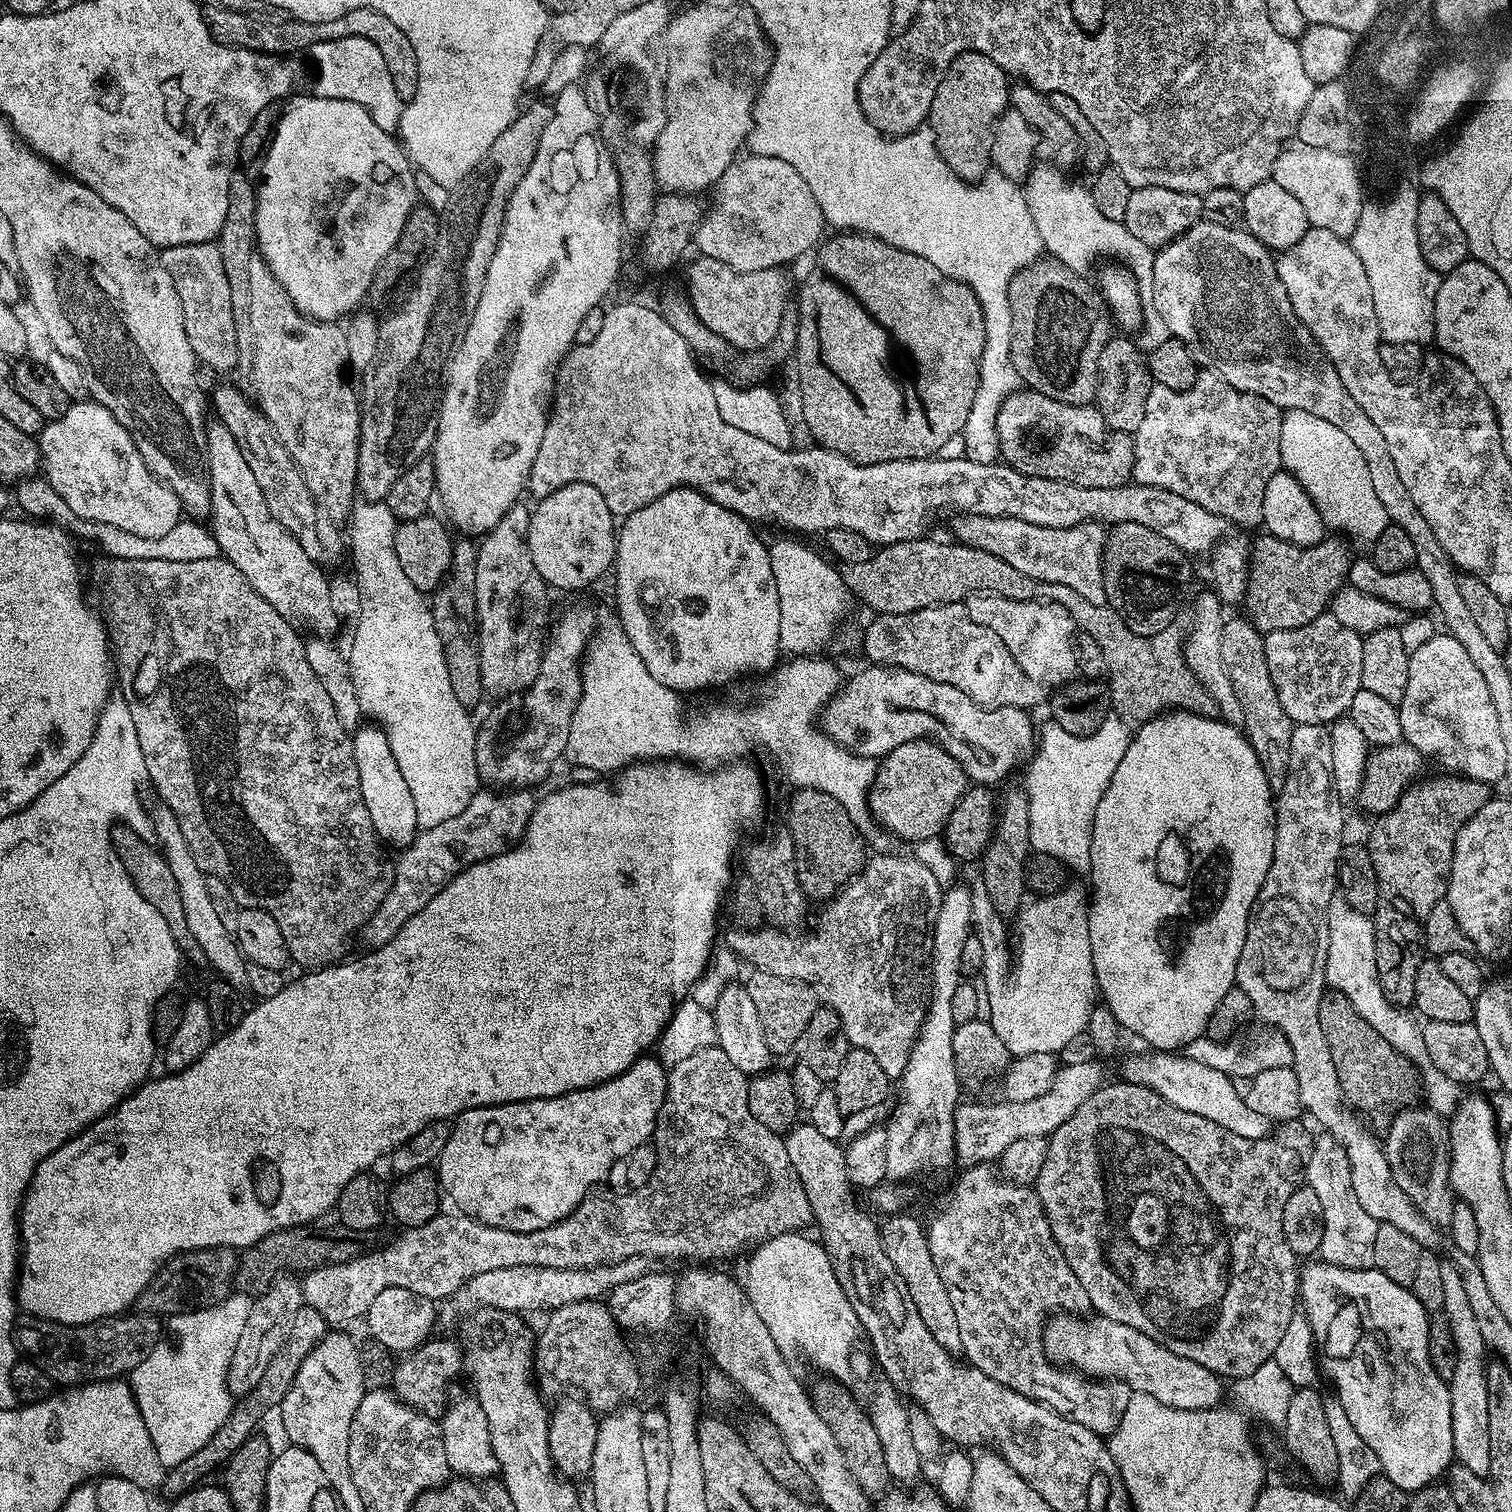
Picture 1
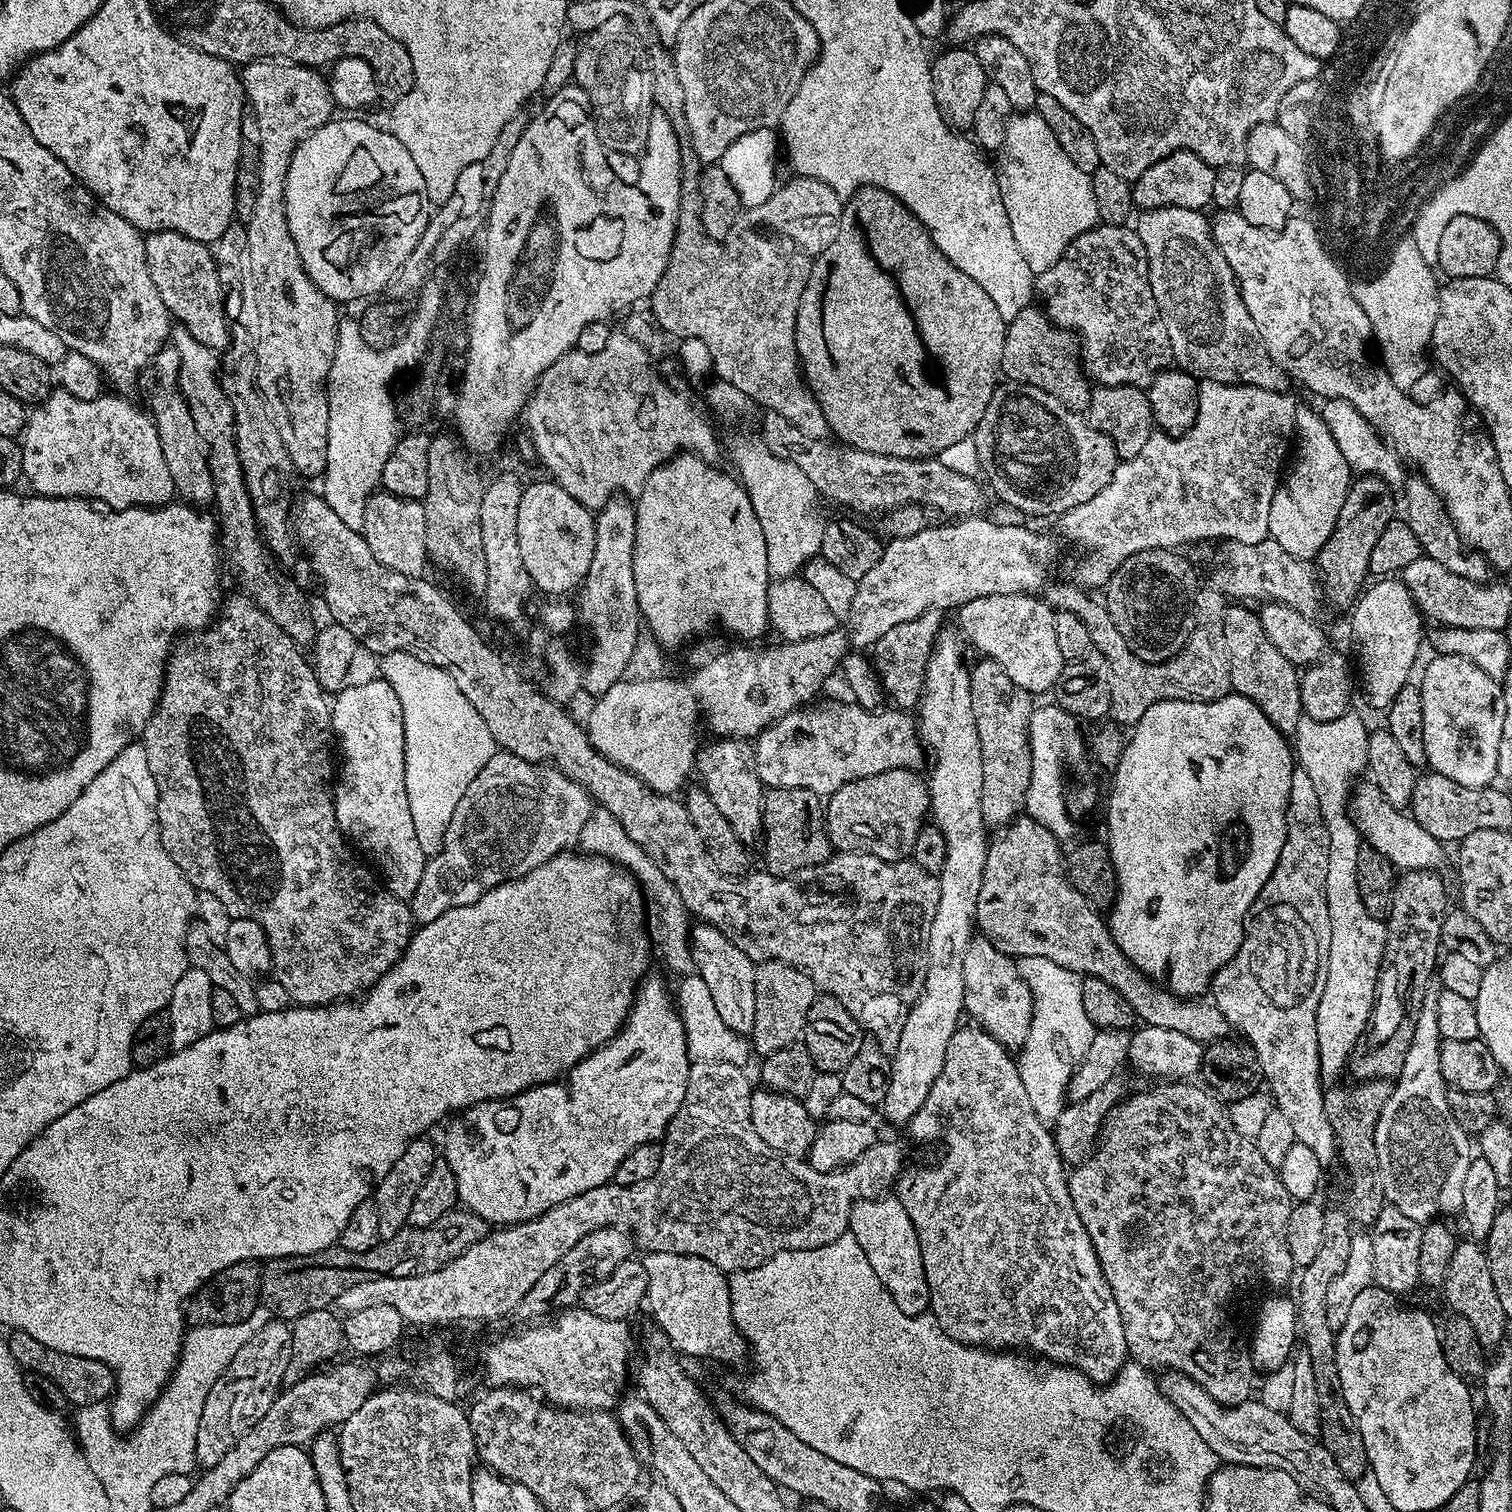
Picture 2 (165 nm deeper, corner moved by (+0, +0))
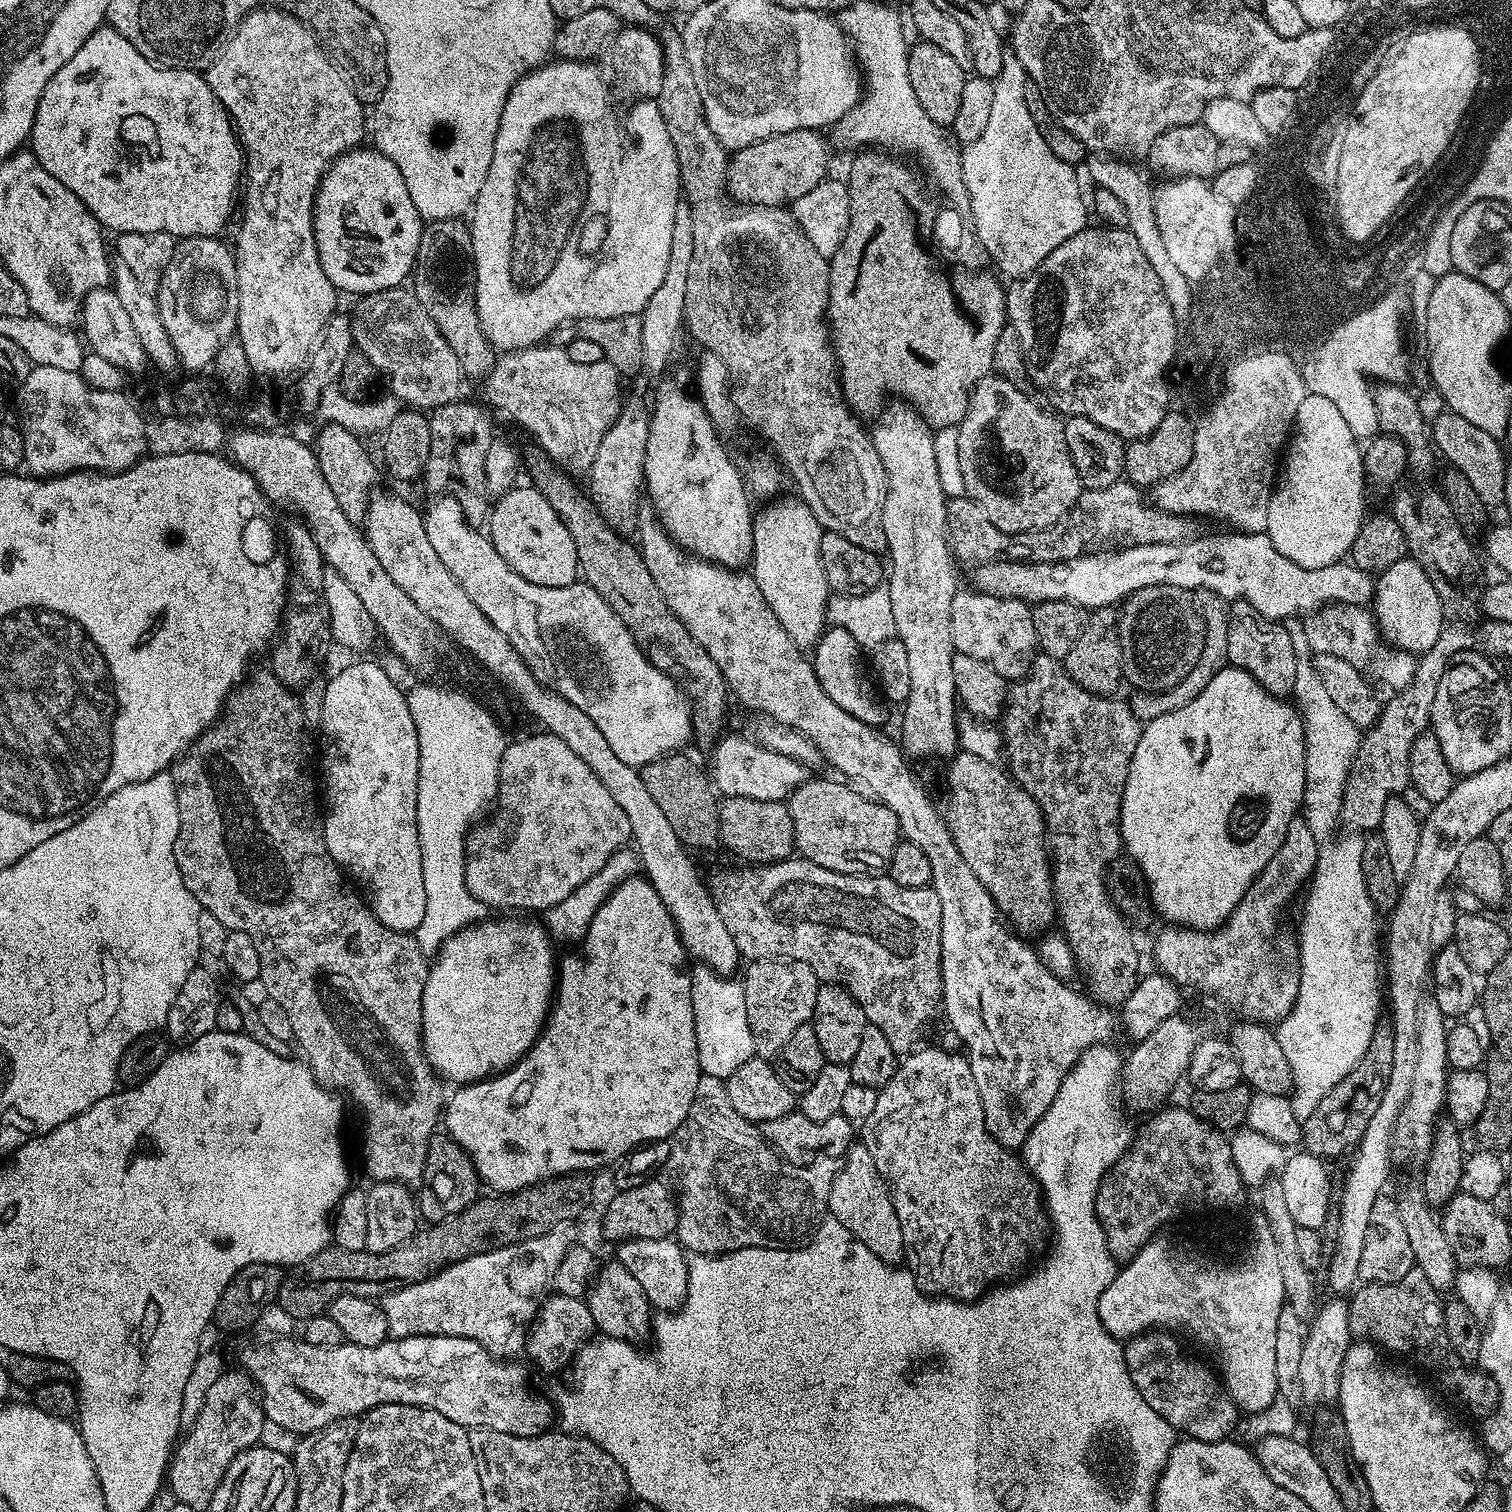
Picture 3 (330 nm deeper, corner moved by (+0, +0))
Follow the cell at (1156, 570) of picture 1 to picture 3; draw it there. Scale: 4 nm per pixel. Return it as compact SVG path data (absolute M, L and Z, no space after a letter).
M1146 586L1123 601L1118 612L1124 680L1141 692L1165 692L1194 670L1204 649L1204 617L1189 593L1178 586Z

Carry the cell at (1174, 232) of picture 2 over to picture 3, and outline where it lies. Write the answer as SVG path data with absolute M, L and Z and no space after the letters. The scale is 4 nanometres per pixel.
M1093 155L1087 161L1087 168L1088 176L1093 180L1096 188L1110 190L1110 194L1115 194L1121 202L1125 203L1126 218L1128 219L1127 229L1134 234L1134 238L1138 238L1138 246L1142 246L1142 254L1146 254L1146 258L1150 258L1150 266L1154 266L1154 274L1158 274L1158 278L1162 282L1162 290L1166 290L1166 298L1170 302L1172 313L1178 318L1187 317L1194 308L1192 307L1194 288L1182 274L1182 270L1178 270L1178 266L1174 266L1174 262L1170 262L1170 258L1166 254L1166 246L1162 246L1162 234L1156 225L1154 202L1152 201L1153 187L1149 187L1144 181L1144 176L1136 169L1139 167L1135 163L1117 160L1115 156Z

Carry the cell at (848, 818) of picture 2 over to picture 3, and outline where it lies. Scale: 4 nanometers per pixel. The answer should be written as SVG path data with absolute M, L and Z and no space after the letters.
M808 778L789 794L786 803L794 828L795 851L810 863L835 872L845 871L846 866L856 866L852 864L876 864L879 860L880 863L887 862L894 846L902 839L898 818L894 818L894 814L886 806L869 798L863 791L847 782L836 780Z

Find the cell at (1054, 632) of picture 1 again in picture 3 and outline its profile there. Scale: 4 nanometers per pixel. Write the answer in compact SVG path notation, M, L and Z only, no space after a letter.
M971 590L972 592L957 591L954 602L950 606L950 634L957 652L970 654L970 658L982 658L1005 681L1015 682L1026 675L1032 665L1032 657L1037 655L1038 645L1034 634L1034 622L1032 621L1032 608L1025 601L1014 600L1010 596L991 596L986 592Z

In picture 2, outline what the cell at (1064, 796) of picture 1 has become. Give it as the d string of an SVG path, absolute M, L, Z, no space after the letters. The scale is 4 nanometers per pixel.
M1057 704L1035 707L1028 727L1028 737L1031 738L1031 776L1024 812L1060 840L1066 840L1074 832L1075 821L1066 806L1066 785L1060 770L1064 764L1080 761L1084 756L1084 748L1086 752L1086 742L1083 742L1078 727L1076 717Z

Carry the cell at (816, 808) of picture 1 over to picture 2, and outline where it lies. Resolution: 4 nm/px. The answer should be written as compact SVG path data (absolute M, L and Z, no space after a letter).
M768 788L764 793L764 860L773 876L791 876L832 859L834 849L828 837L825 801L810 790Z

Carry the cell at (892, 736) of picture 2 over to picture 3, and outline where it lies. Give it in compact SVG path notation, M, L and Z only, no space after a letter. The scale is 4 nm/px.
M726 736L715 745L716 753L712 756L712 768L710 767L710 779L721 797L737 796L751 800L784 802L796 787L804 783L805 765L798 763L794 758L771 752L752 738L747 740L744 736Z

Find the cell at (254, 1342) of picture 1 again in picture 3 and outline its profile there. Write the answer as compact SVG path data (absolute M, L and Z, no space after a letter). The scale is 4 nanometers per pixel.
M243 1370L235 1371L221 1372L214 1386L206 1390L206 1402L202 1402L198 1418L183 1433L168 1465L167 1487L172 1487L179 1503L194 1506L197 1510L207 1509L230 1462L234 1462L234 1458L247 1448L259 1445L260 1435L266 1429L264 1409L260 1406L251 1378Z

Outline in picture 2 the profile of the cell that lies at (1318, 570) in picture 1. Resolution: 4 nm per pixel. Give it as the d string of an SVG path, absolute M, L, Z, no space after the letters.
M1357 475L1348 487L1346 502L1338 514L1338 522L1318 557L1319 583L1325 601L1337 604L1345 610L1351 609L1366 588L1370 573L1370 554L1386 526L1397 515L1398 500L1392 497L1393 485L1377 476Z

